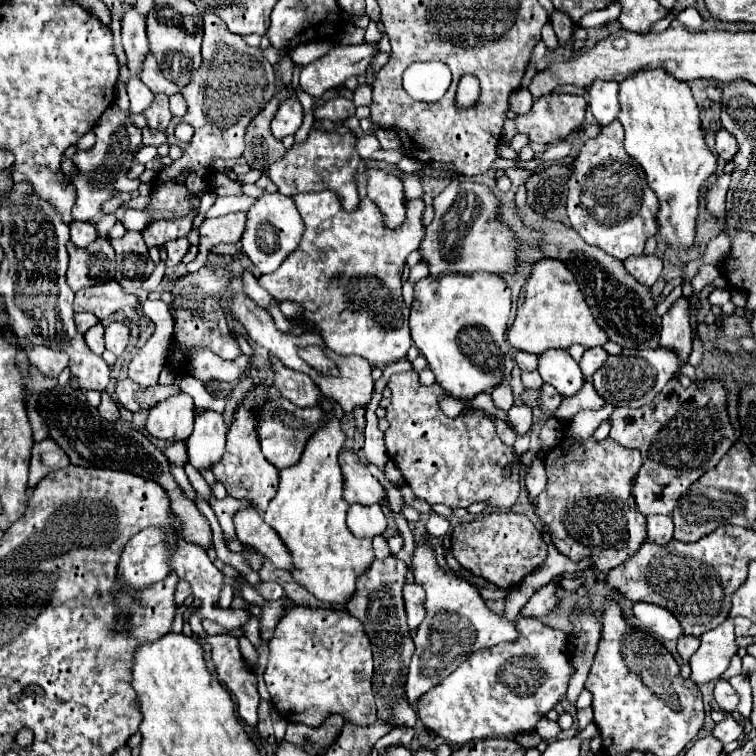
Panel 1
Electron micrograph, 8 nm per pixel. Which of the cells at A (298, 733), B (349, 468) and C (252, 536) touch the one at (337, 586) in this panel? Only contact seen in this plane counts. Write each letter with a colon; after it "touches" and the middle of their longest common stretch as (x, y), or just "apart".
A: apart
B: touches (342, 477)
C: touches (280, 539)

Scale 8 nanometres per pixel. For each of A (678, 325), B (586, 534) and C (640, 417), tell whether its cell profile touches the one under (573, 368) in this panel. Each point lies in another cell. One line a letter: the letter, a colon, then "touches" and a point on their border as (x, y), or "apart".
A: apart
B: apart
C: apart

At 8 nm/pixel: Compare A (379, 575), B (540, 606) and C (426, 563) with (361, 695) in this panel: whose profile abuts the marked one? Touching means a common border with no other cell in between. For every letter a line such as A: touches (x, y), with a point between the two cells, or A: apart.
A: touches (372, 657)
B: apart
C: apart

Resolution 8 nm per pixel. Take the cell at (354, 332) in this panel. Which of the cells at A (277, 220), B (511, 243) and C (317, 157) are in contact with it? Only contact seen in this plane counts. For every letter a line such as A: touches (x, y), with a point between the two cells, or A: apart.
A: touches (298, 242)
B: touches (423, 239)
C: touches (332, 191)

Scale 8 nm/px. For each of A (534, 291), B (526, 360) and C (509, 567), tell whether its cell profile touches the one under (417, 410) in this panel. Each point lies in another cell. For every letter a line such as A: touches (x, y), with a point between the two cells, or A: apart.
A: apart
B: apart
C: touches (499, 509)

